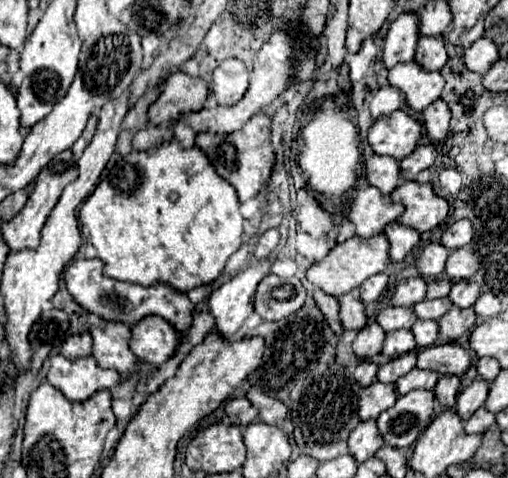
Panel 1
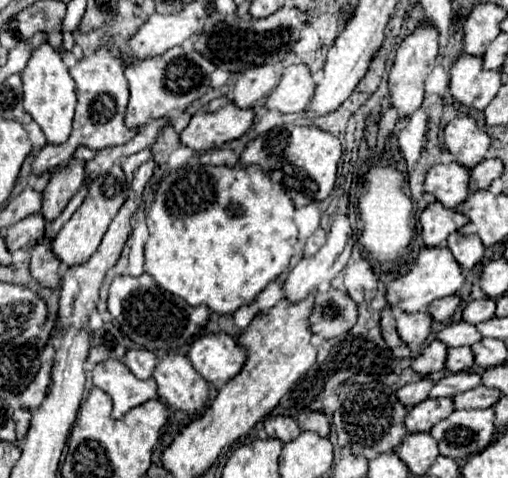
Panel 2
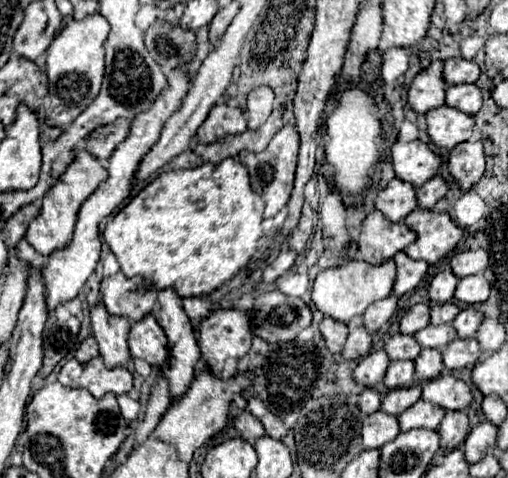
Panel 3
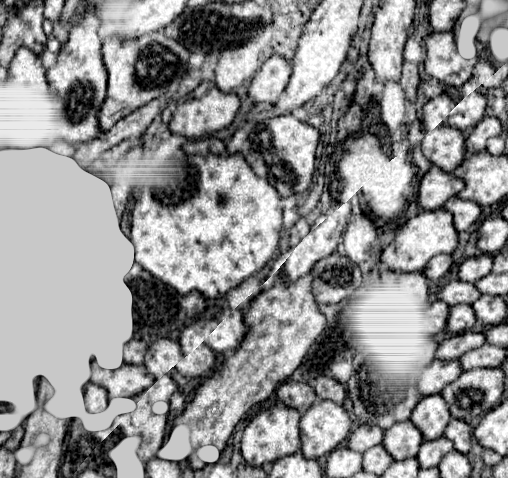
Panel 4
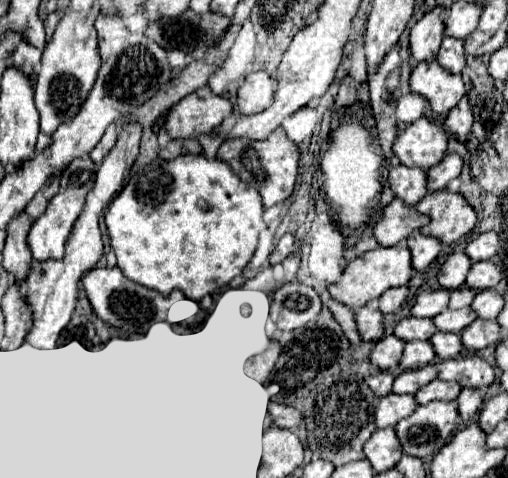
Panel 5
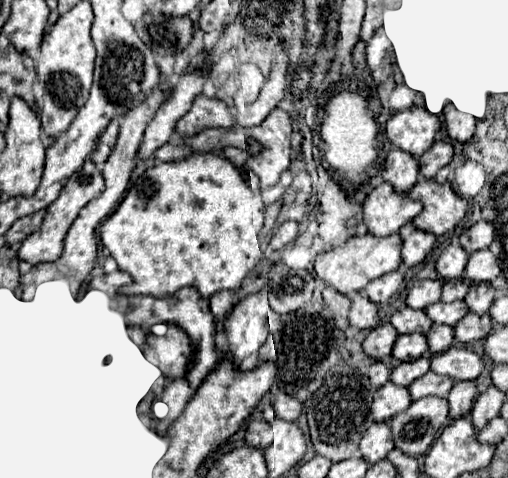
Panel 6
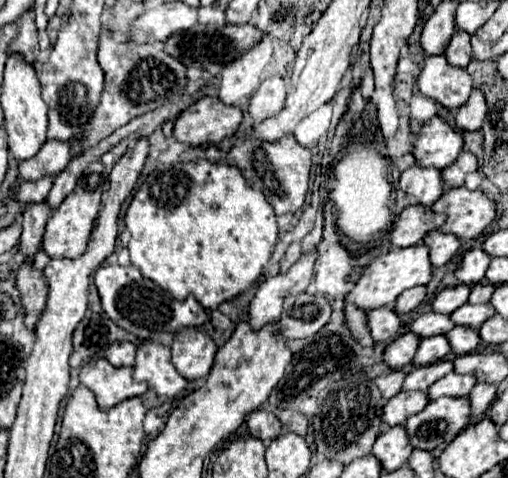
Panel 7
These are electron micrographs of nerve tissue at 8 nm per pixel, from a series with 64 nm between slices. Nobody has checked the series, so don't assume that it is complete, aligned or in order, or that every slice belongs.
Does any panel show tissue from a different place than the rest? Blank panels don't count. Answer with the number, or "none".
none

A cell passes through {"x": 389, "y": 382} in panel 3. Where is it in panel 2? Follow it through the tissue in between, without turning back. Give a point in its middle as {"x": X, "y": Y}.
{"x": 460, "y": 359}

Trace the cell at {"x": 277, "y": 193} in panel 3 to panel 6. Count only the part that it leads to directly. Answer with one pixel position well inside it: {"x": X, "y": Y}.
{"x": 265, "y": 150}

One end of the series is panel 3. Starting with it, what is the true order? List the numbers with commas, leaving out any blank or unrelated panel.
3, 6, 1, 5, 7, 4, 2

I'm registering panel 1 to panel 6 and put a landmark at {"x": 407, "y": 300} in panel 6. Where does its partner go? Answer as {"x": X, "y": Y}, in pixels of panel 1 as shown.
{"x": 390, "y": 298}

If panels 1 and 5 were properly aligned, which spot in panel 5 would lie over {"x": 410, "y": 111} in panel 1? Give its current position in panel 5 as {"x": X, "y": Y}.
{"x": 431, "y": 120}

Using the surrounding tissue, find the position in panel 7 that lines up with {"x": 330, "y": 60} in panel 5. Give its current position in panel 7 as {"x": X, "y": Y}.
{"x": 339, "y": 63}

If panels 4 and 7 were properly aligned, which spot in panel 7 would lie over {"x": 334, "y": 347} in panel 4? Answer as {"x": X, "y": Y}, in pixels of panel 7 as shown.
{"x": 302, "y": 382}

